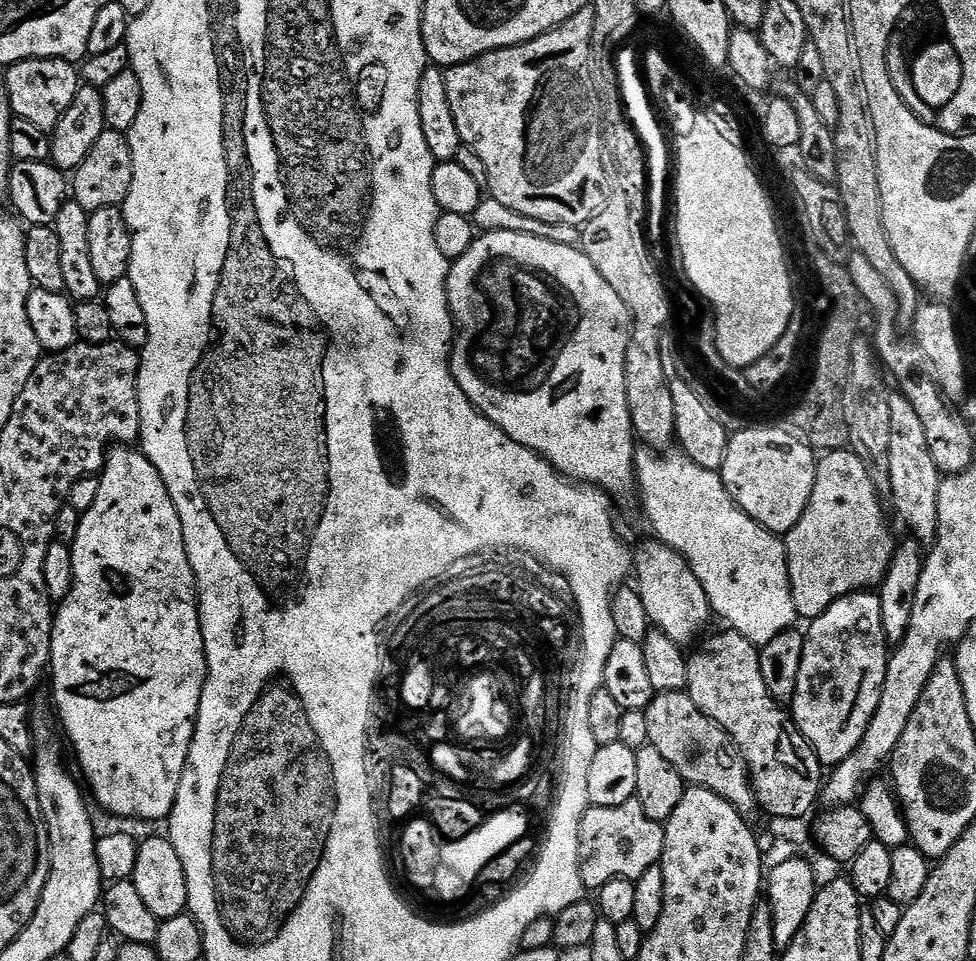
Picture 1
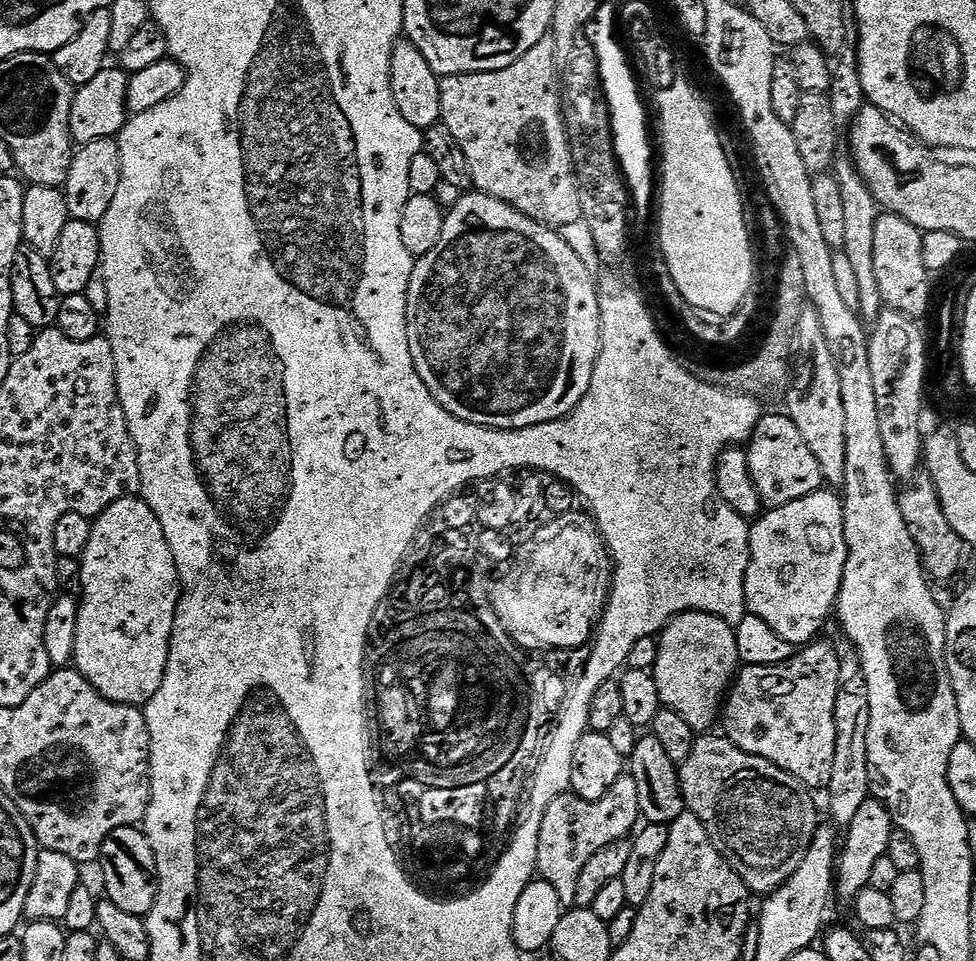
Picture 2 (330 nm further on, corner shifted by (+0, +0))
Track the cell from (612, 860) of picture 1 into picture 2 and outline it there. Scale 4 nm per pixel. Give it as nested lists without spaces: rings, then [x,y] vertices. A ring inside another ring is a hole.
[[[630,774],[620,776],[607,794],[597,800],[571,794],[554,797],[546,806],[542,822],[536,829],[536,871],[539,879],[550,882],[550,886],[558,890],[558,898],[562,898],[564,905],[575,905],[578,874],[582,874],[582,866],[586,866],[598,850],[625,839],[641,820],[638,786]]]

